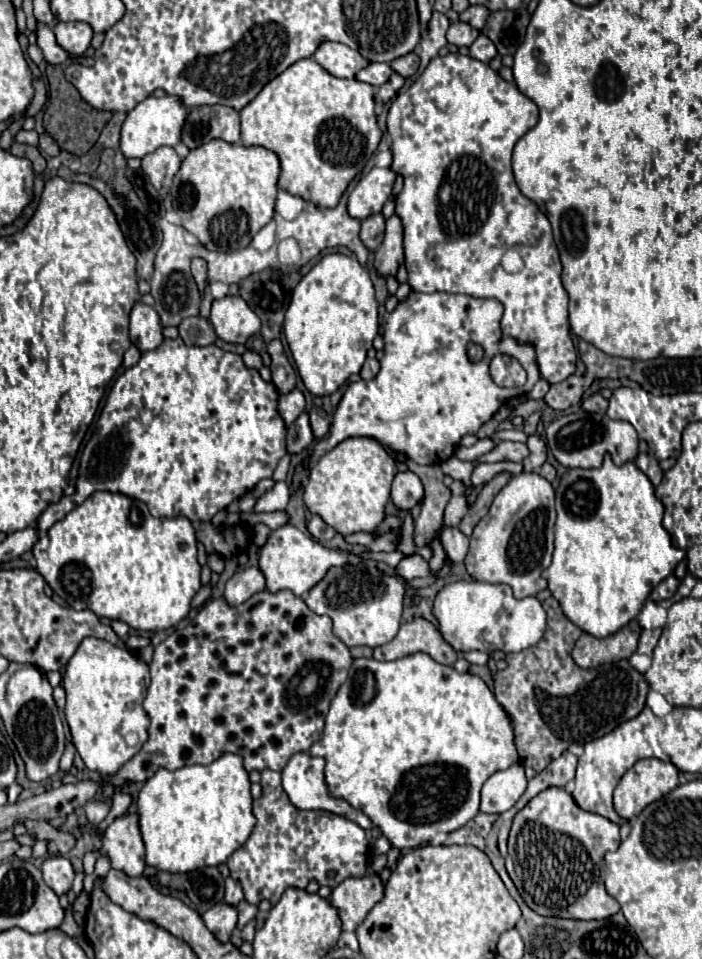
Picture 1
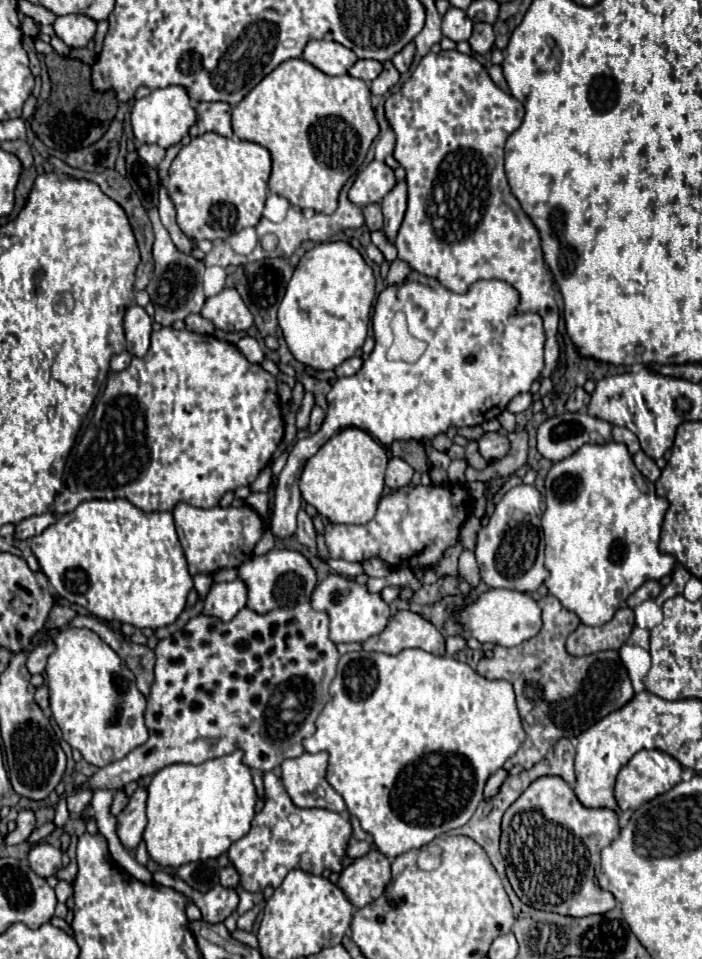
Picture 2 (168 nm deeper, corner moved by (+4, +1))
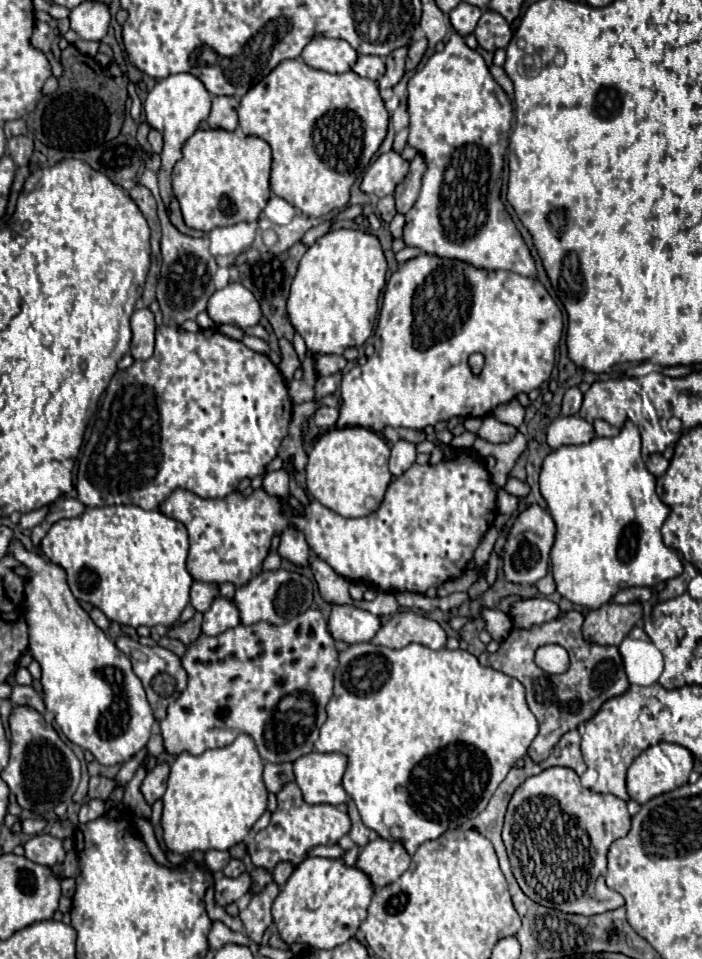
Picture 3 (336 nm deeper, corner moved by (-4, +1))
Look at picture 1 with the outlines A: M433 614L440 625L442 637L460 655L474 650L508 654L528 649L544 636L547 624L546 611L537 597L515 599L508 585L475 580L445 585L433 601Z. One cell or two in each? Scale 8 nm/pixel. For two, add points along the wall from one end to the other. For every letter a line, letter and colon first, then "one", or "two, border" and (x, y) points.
A: one

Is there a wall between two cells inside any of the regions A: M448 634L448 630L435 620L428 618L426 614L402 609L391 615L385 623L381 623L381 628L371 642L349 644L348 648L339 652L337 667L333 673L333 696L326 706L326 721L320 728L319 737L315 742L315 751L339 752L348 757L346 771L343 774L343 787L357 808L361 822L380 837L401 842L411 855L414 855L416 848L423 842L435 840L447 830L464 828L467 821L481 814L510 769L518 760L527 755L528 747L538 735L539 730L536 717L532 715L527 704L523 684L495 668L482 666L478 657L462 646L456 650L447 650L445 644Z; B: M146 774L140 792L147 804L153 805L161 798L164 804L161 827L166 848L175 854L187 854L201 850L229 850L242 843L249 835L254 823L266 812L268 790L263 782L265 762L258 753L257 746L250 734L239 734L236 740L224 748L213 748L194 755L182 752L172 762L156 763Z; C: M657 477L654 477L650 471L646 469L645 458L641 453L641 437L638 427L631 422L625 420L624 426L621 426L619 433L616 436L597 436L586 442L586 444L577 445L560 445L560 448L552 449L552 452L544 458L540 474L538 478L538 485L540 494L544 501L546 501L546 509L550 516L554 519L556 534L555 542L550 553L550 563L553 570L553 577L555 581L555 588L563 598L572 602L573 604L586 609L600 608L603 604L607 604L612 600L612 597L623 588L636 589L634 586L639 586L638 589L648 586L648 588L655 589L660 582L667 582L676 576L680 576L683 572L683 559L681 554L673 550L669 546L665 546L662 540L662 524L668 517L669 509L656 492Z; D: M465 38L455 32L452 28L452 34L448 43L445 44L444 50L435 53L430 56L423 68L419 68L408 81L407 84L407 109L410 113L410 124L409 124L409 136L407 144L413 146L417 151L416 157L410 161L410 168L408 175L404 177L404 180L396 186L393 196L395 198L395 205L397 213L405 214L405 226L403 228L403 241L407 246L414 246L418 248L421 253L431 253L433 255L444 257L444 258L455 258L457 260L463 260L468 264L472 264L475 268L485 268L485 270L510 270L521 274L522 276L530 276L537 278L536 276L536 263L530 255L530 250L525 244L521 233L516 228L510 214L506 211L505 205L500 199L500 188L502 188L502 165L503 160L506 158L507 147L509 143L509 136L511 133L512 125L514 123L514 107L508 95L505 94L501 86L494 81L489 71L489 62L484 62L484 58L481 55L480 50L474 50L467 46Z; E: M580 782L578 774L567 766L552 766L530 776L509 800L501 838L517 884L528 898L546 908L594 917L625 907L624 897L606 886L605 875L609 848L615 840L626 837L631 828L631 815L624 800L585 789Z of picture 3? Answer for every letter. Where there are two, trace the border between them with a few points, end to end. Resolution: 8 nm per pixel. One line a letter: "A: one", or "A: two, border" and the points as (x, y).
A: two, border (370, 642), (393, 648), (402, 647), (413, 642), (421, 643), (432, 649), (444, 647)
B: two, border (171, 764), (165, 791), (161, 799)
C: one
D: two, border (417, 152), (424, 158), (426, 168), (418, 195), (405, 215)
E: one

